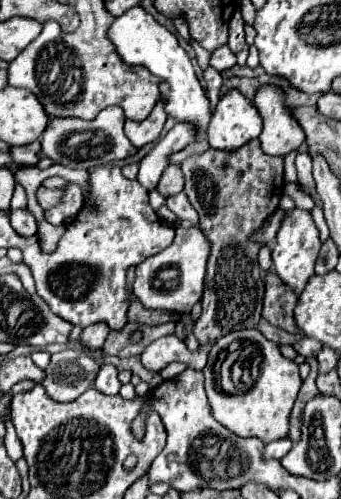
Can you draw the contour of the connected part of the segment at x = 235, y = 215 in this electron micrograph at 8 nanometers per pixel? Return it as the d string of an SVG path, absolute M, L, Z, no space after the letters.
M254 139L246 143L246 147L236 149L234 153L208 149L202 155L192 155L182 161L180 165L186 185L184 193L188 201L200 215L200 231L210 241L210 257L202 293L202 315L194 325L194 335L200 343L210 343L222 337L220 325L236 325L236 329L252 329L260 323L262 313L262 297L264 297L264 281L258 267L258 251L262 245L260 241L252 241L250 237L262 229L264 221L278 209L280 197L278 189L284 189L284 159L280 157L266 157L260 149L260 141Z

